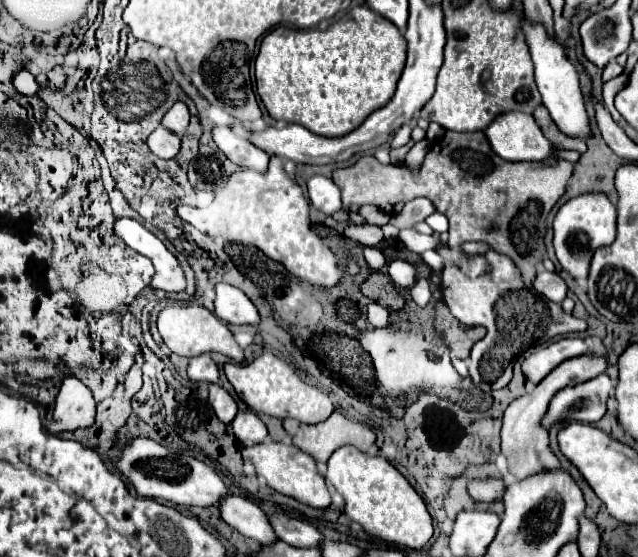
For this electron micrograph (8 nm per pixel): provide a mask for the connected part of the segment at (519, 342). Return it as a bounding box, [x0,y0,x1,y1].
[435,247,581,391]

